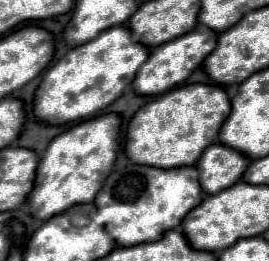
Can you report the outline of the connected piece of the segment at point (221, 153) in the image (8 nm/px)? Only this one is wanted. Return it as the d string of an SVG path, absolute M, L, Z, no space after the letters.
M212 144L206 148L206 152L196 162L196 168L200 172L200 188L204 194L220 192L222 188L228 188L236 184L244 170L248 168L250 160L222 144Z

